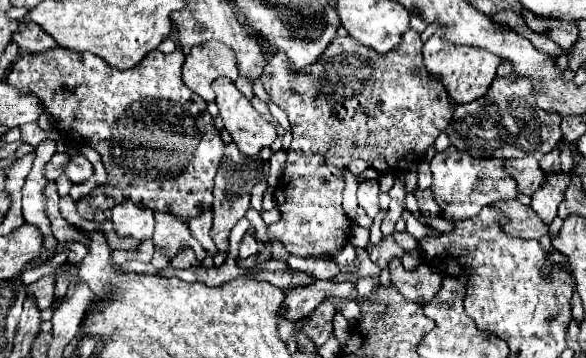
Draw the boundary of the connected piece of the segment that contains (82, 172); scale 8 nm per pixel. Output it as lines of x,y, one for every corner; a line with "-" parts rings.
81,154
73,156
73,158
69,160
67,168
65,168
65,176
67,176
71,182
83,182
83,180
87,180
91,174
93,174
91,162
89,162
85,156
81,156

